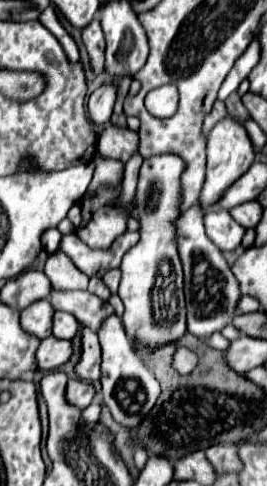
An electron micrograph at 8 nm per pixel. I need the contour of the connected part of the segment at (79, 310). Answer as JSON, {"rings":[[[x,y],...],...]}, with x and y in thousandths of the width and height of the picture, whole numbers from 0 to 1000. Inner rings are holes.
{"rings":[[[195,595],[187,628],[202,636],[270,644],[307,673],[337,673],[345,681],[375,677],[375,660],[390,660],[390,652],[427,644],[412,623],[367,615],[360,607],[345,607],[330,599],[210,599],[210,595]]]}

